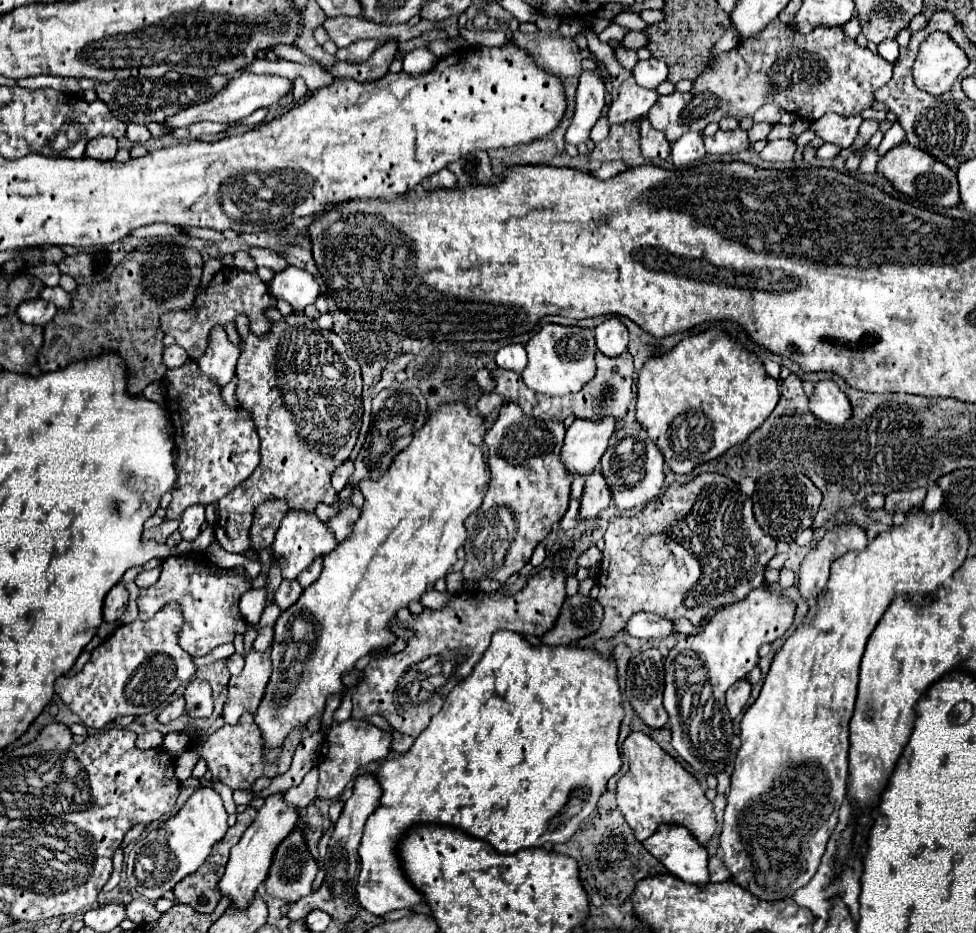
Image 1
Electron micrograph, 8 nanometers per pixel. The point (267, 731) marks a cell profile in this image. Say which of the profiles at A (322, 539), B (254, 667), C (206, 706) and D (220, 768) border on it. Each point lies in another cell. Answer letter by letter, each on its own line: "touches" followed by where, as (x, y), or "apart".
A: touches (330, 552)
B: touches (267, 681)
C: apart
D: touches (281, 745)

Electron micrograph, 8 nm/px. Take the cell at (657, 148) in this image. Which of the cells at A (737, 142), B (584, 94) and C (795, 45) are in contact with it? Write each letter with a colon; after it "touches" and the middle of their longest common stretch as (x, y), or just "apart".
A: apart
B: apart
C: touches (658, 130)

